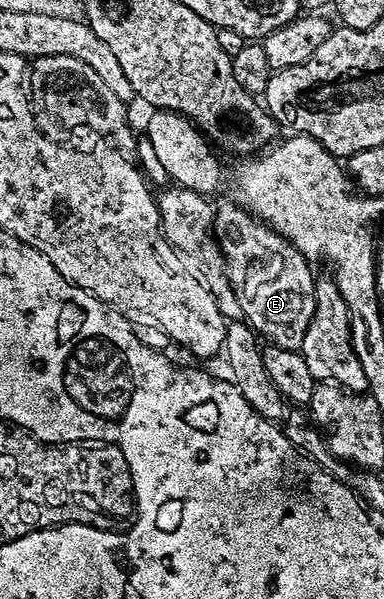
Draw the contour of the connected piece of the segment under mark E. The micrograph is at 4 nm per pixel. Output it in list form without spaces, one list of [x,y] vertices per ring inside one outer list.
[[[237,201],[217,203],[214,206],[214,238],[226,261],[228,280],[240,300],[242,318],[250,323],[254,333],[261,336],[269,345],[285,350],[301,351],[302,341],[308,324],[314,315],[314,284],[311,263],[284,236],[280,236],[271,226],[254,217],[245,206]]]

